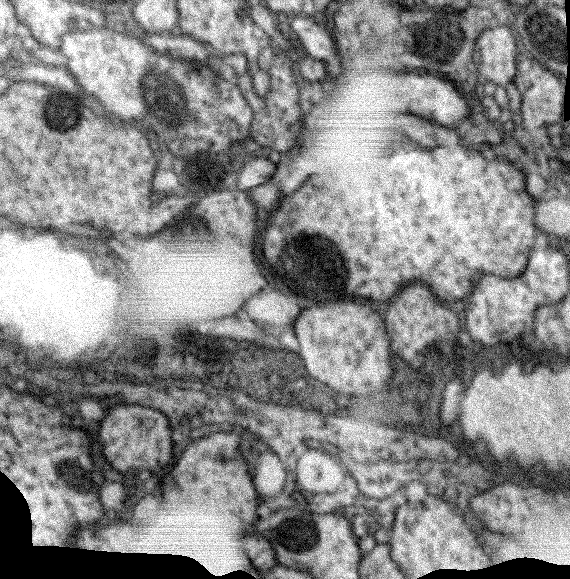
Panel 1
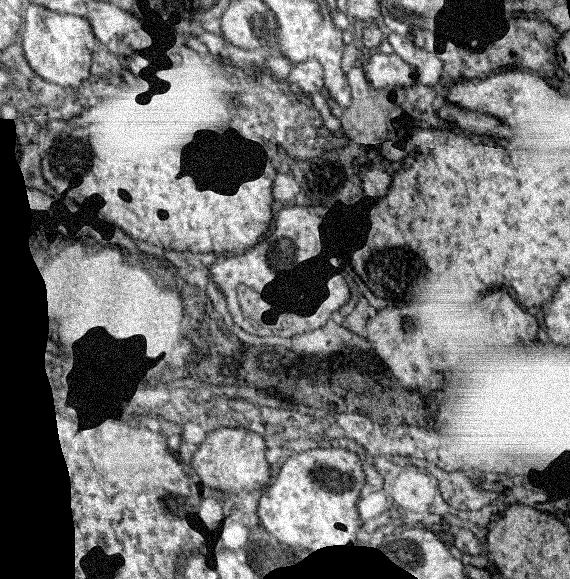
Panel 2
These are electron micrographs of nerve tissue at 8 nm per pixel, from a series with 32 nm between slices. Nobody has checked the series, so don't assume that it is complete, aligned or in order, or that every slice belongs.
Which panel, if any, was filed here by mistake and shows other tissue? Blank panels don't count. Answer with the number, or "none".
none

